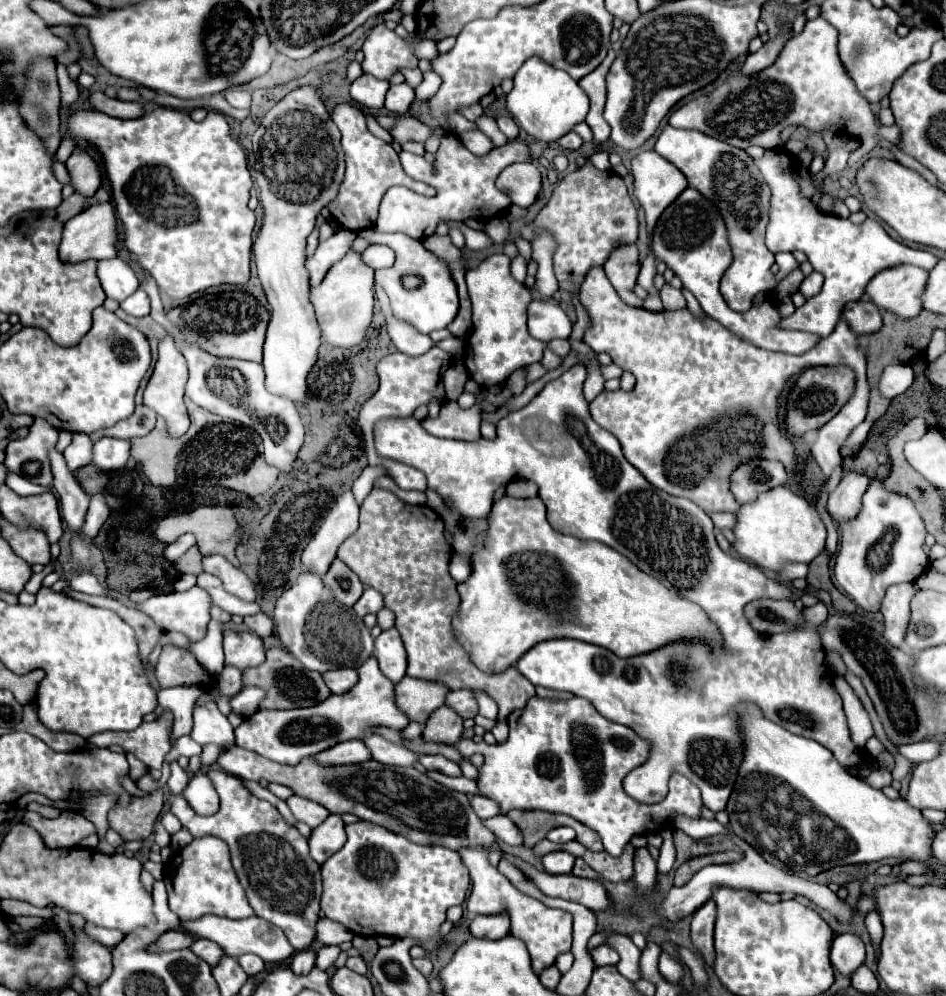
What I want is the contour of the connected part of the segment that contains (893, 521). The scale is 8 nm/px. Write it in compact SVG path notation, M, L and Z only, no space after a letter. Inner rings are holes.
M871 480L863 496L861 514L853 522L843 524L841 530L841 550L835 558L833 568L835 580L845 590L845 594L863 610L877 612L889 586L915 582L919 574L923 574L929 566L929 558L921 548L925 542L925 526L921 522L921 516L917 514L909 498L887 492L881 480ZM889 532L893 532L891 544L883 540ZM869 560L877 560L877 566Z

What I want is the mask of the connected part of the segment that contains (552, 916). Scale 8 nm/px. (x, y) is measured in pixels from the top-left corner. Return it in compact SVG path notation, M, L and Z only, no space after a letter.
M463 848L461 852L463 864L469 868L471 874L471 894L467 900L467 912L471 916L485 916L485 914L501 914L507 912L511 918L511 928L509 936L515 936L525 942L529 956L531 956L531 966L533 972L539 976L545 968L553 966L557 956L563 952L569 952L572 946L573 916L563 910L553 910L541 904L535 898L529 898L521 892L517 892L511 882L497 872L487 860L487 850L483 848Z

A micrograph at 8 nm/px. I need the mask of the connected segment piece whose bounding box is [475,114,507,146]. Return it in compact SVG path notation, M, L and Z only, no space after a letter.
M479 116L477 120L475 120L475 126L483 132L483 134L487 134L491 140L493 140L493 144L495 146L501 146L501 144L505 144L507 142L507 138L499 132L499 128L497 128L497 122L493 120L493 118L489 118L489 116Z

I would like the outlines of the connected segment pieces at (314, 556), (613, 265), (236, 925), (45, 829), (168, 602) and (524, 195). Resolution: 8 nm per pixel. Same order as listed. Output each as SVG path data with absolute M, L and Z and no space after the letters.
M351 492L341 494L333 510L325 516L321 528L301 554L303 572L315 570L315 574L323 576L329 570L331 562L335 560L337 546L357 530L359 526L357 518L359 518L359 506L353 494Z
M617 246L607 262L603 264L603 270L611 282L611 286L617 290L617 294L633 307L643 307L643 300L635 299L633 288L639 272L639 256L637 246Z
M205 916L193 922L185 922L181 924L181 928L189 934L201 936L201 938L209 938L213 942L217 942L219 946L223 946L225 954L239 958L241 954L255 954L259 956L263 962L271 964L271 962L285 962L287 958L291 958L295 954L293 946L287 942L283 930L279 930L277 926L273 926L271 922L259 918L259 916L251 916L245 920L229 920L229 918L217 918L217 916Z
M25 812L21 822L35 828L47 848L73 848L81 838L97 832L95 826L77 812L61 812L61 816L53 820L37 812Z
M193 586L187 592L155 594L137 604L137 610L147 614L161 630L181 632L191 642L197 642L207 634L207 624L211 620L209 608L209 594L199 586Z
M511 164L499 174L497 188L507 194L513 204L529 208L541 190L541 172L533 164Z

